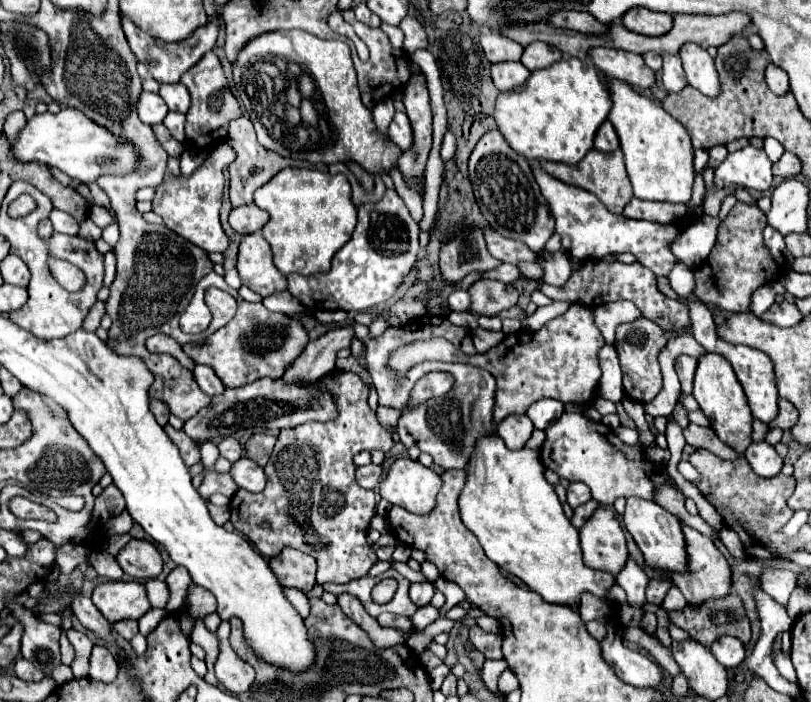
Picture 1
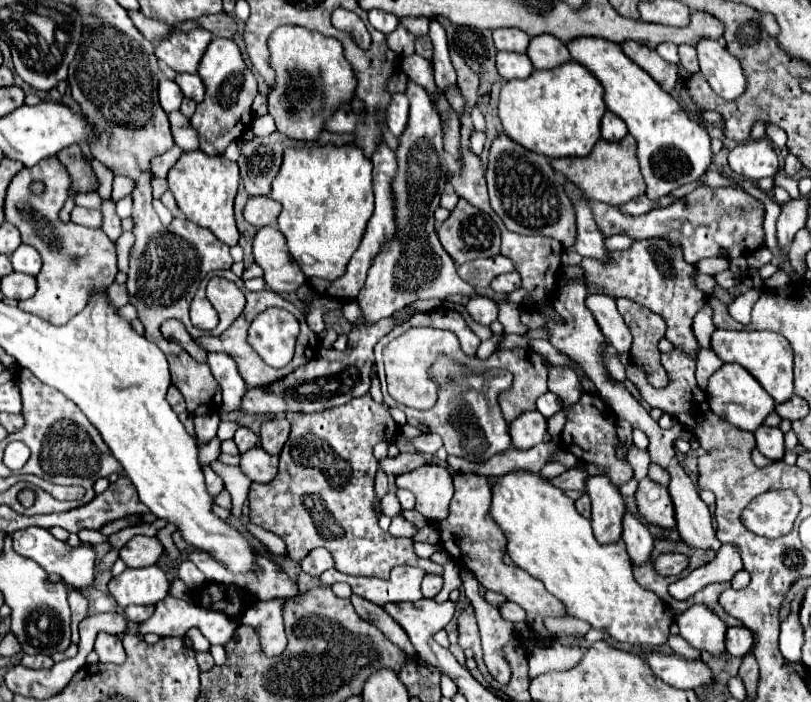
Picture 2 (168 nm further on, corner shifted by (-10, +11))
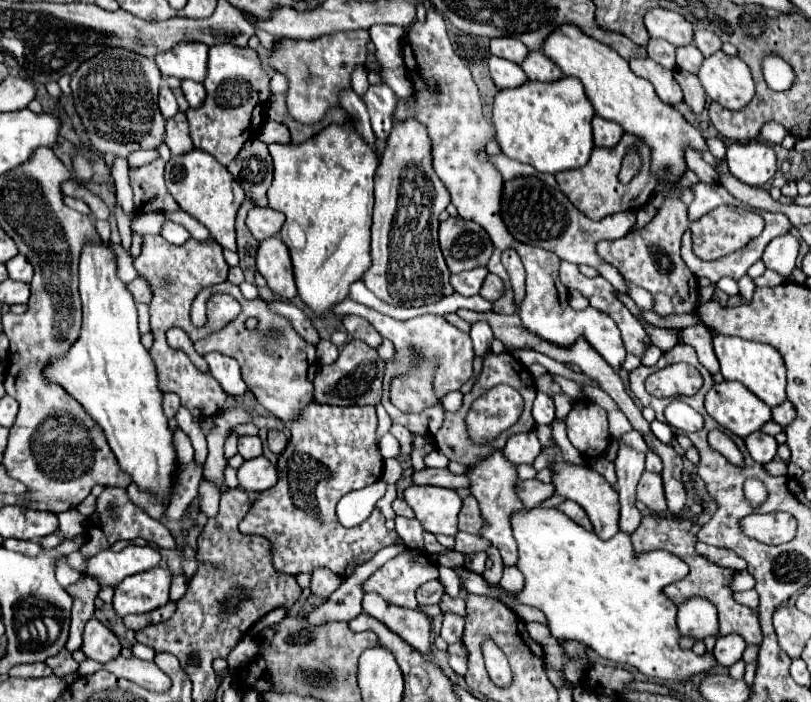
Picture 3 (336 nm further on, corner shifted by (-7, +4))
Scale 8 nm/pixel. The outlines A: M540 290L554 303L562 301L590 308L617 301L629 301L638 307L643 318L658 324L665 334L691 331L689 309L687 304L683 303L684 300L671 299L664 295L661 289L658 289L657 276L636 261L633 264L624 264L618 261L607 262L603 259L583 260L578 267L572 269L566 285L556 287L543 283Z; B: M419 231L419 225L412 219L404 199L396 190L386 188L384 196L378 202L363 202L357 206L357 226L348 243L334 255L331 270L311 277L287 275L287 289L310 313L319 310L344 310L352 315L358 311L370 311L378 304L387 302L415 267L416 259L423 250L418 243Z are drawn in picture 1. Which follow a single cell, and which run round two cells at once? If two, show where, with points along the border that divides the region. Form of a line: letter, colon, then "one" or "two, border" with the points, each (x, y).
A: one
B: one

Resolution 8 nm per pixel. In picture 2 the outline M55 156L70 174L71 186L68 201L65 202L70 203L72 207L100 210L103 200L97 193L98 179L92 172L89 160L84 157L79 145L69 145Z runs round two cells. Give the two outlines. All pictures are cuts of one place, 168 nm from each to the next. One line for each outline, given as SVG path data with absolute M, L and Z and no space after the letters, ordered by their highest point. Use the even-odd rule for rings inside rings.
M72 144L59 151L55 155L58 162L67 169L70 174L71 186L69 187L69 196L66 203L75 207L75 198L79 193L93 192L98 188L98 179L92 172L89 160L84 157L78 144Z
M97 190L93 192L87 191L87 193L79 193L75 198L75 206L84 207L85 209L100 210L102 206L102 199L97 193Z

